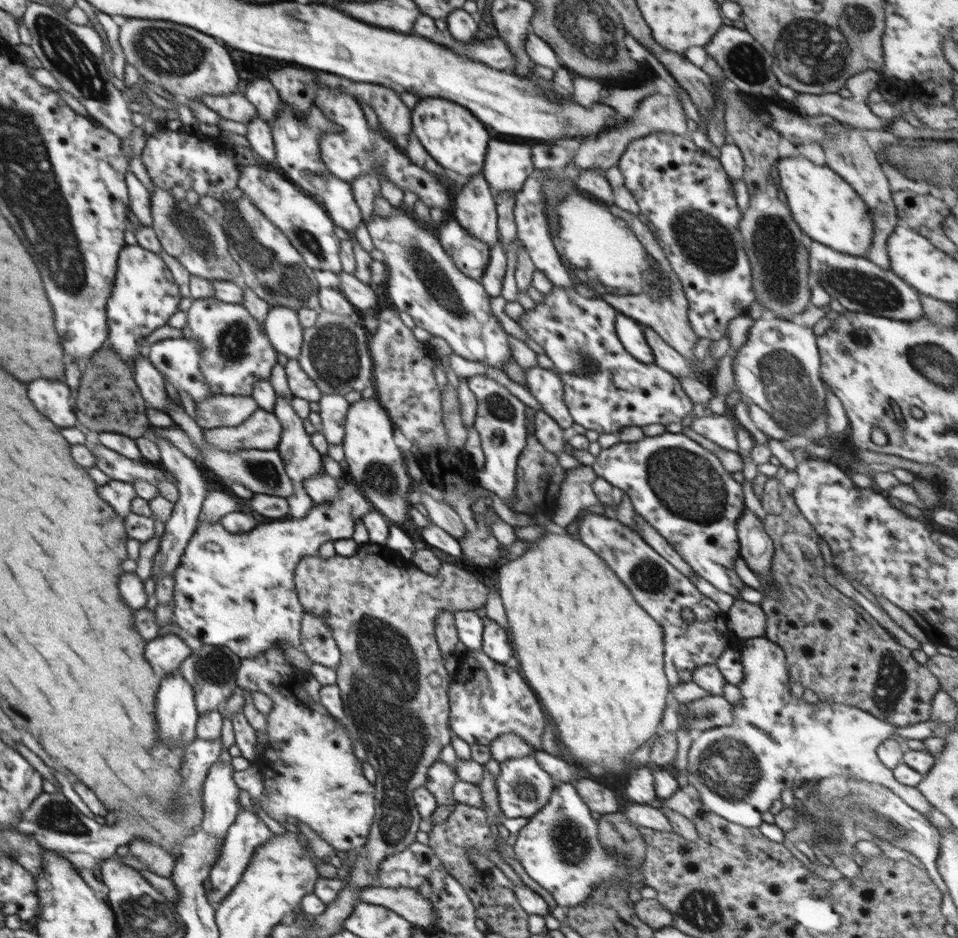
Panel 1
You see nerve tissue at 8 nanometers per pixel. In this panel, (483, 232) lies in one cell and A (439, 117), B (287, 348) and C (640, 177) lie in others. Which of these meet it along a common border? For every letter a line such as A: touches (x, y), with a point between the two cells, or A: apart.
A: touches (472, 176)
B: apart
C: apart

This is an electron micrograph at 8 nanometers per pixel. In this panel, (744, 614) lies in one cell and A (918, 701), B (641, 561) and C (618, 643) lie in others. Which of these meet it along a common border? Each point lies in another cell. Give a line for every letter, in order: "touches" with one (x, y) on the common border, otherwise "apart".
A: touches (766, 620)
B: touches (728, 630)
C: apart

